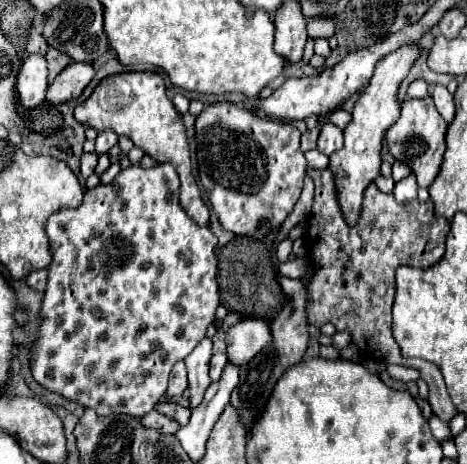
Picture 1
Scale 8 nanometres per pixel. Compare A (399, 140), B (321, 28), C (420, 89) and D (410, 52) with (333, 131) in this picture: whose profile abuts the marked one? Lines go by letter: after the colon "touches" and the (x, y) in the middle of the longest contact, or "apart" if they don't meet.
A: apart
B: apart
C: apart
D: touches (342, 145)

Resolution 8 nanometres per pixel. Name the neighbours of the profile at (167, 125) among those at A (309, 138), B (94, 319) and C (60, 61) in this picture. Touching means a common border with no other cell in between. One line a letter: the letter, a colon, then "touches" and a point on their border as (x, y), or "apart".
A: apart
B: touches (177, 194)
C: apart

